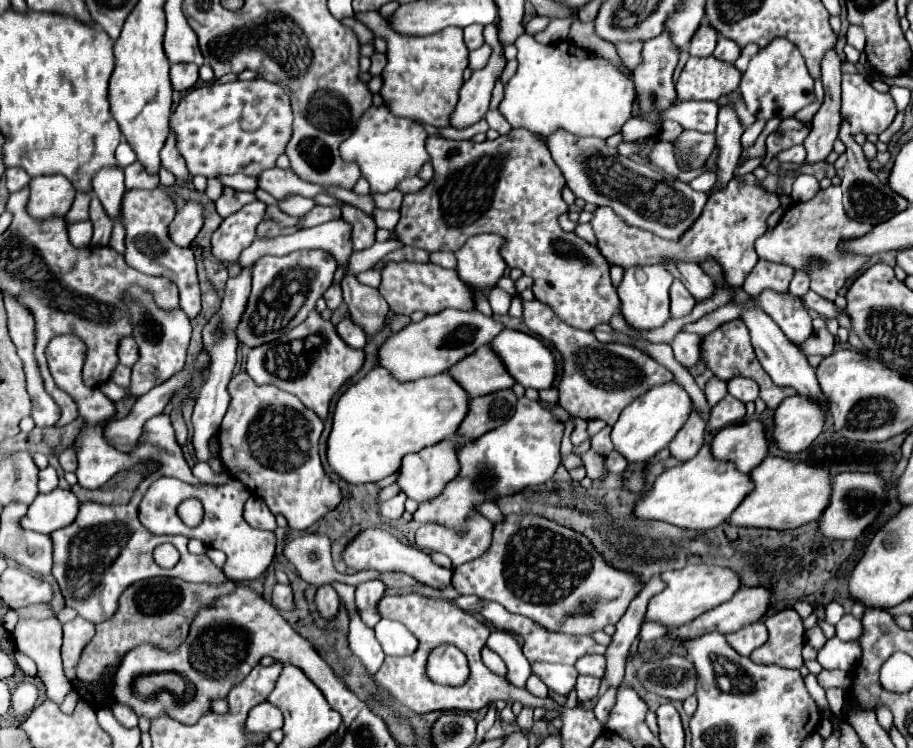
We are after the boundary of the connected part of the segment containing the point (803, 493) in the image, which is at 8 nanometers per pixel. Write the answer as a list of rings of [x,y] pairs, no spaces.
[[[768,456],[750,472],[754,490],[732,512],[728,524],[744,528],[774,528],[790,530],[818,520],[830,500],[830,474],[806,462]]]

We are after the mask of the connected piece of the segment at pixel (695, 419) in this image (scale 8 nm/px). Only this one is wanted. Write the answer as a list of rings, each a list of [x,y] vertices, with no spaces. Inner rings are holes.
[[[694,406],[688,420],[684,422],[684,426],[678,430],[678,434],[674,436],[674,440],[670,442],[670,454],[674,458],[678,458],[680,462],[686,462],[690,458],[694,458],[700,450],[700,446],[704,444],[704,430],[706,430],[706,422],[700,416],[698,408]]]

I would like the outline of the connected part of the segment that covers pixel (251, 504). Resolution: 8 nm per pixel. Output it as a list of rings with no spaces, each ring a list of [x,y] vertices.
[[[250,496],[246,506],[244,506],[244,520],[248,524],[252,524],[254,528],[262,528],[262,530],[276,530],[276,520],[274,514],[270,512],[270,508],[264,504],[262,498],[258,496]]]

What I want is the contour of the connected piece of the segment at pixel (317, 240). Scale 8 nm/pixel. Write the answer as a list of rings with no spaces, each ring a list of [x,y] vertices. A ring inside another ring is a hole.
[[[342,218],[340,220],[334,220],[334,222],[326,222],[326,224],[320,224],[320,226],[314,226],[314,228],[306,228],[306,230],[298,230],[294,234],[288,234],[288,236],[278,236],[278,238],[270,238],[270,240],[254,240],[246,250],[242,250],[240,254],[240,260],[238,262],[226,262],[224,266],[252,266],[258,258],[266,256],[266,254],[276,254],[276,256],[282,256],[282,254],[290,254],[292,250],[302,250],[302,248],[320,248],[320,250],[326,250],[330,252],[336,262],[342,266],[348,262],[350,254],[352,254],[352,240],[350,240],[350,224],[346,224]]]

